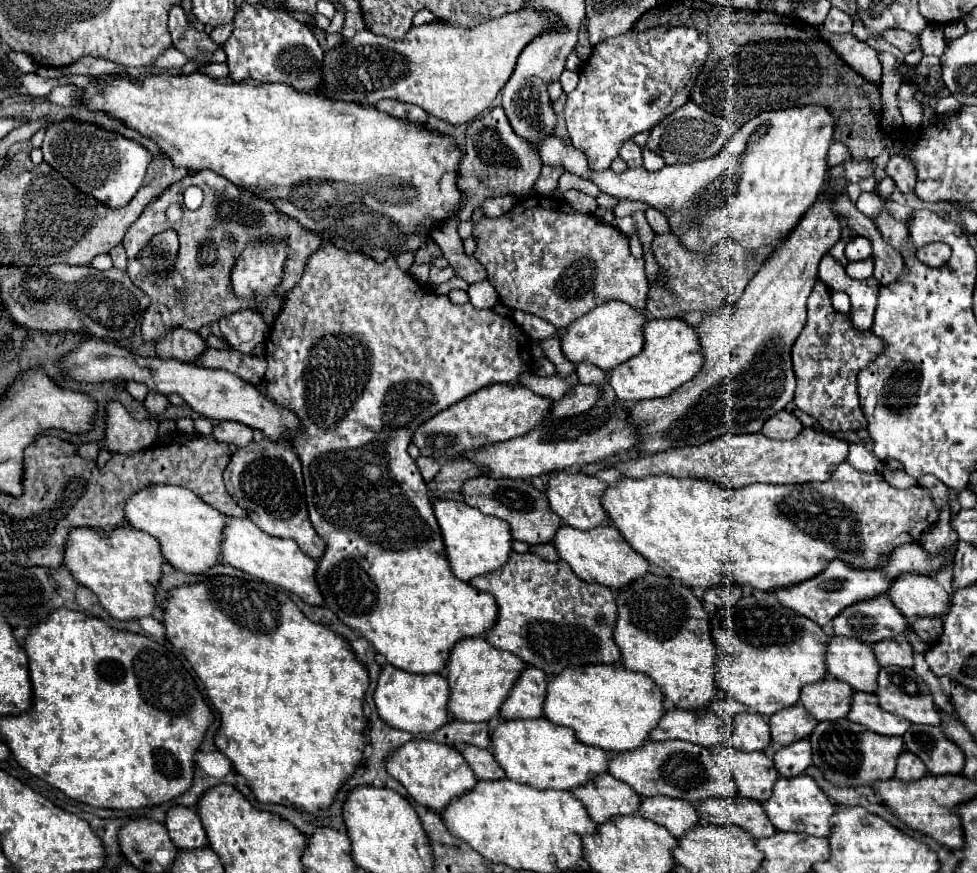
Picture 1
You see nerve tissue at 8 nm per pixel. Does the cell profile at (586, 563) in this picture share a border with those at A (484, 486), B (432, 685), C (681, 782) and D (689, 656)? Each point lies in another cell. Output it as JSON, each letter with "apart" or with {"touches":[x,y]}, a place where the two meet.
{"A":{"touches":[556,533]},"B":"apart","C":"apart","D":{"touches":[633,580]}}

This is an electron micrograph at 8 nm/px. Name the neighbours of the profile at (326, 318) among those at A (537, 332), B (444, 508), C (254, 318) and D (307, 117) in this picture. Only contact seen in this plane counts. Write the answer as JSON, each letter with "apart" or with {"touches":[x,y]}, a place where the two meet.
{"A":{"touches":[521,328]},"B":{"touches":[445,546]},"C":{"touches":[268,334]},"D":{"touches":[359,251]}}

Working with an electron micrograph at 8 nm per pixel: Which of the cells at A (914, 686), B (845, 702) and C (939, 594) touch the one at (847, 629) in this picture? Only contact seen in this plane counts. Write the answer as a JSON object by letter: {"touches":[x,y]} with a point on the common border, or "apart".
{"A":"apart","B":"apart","C":{"touches":[899,609]}}

